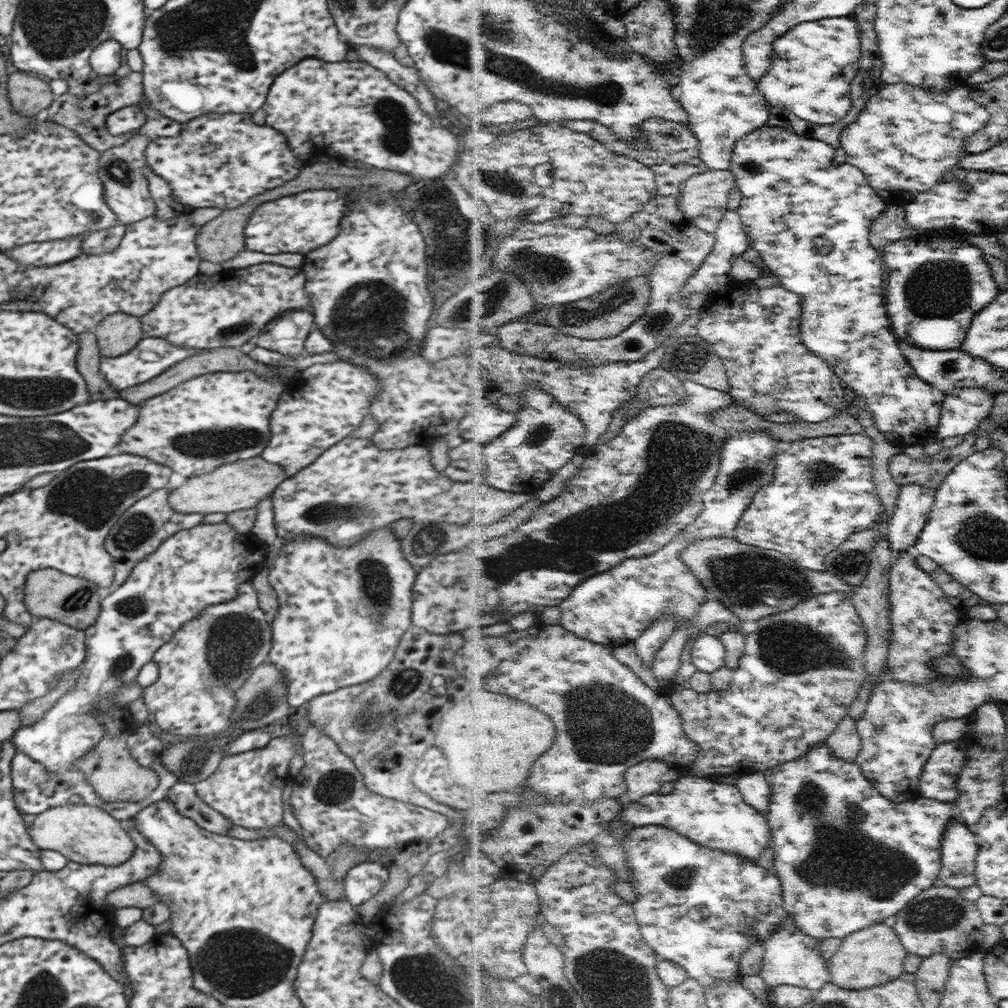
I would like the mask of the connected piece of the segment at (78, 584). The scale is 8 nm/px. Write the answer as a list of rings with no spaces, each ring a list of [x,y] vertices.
[[[43,568],[29,572],[25,582],[26,608],[32,617],[56,620],[82,631],[97,622],[101,607],[99,587],[89,580],[53,568]]]

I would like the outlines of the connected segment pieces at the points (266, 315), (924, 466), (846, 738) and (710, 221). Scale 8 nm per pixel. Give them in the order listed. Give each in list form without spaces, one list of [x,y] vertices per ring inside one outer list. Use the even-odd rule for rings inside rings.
[[[274,263],[225,269],[213,275],[198,274],[180,286],[165,290],[154,308],[139,317],[143,334],[163,338],[182,348],[240,348],[284,311],[306,309],[312,312],[306,298],[309,294],[304,294],[306,279],[302,268]]]
[[[966,433],[961,444],[952,448],[944,447],[934,455],[925,455],[918,459],[906,453],[893,456],[891,471],[901,487],[920,484],[935,490],[962,459],[974,454],[975,442],[976,437],[972,433]]]
[[[848,715],[838,726],[836,732],[829,736],[826,744],[843,759],[857,761],[865,746],[863,736],[859,732],[858,722]]]
[[[713,170],[696,175],[688,180],[679,196],[682,208],[685,213],[694,219],[702,230],[716,233],[728,211],[733,190],[739,188],[736,174],[732,170]]]

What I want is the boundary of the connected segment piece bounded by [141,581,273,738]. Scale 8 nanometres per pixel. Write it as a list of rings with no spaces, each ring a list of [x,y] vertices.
[[[251,581],[240,586],[240,589],[238,589],[238,596],[236,596],[232,601],[204,608],[204,611],[202,611],[198,617],[182,625],[182,628],[178,629],[178,631],[173,634],[173,637],[154,654],[154,657],[152,657],[152,661],[158,665],[159,677],[152,686],[146,687],[143,690],[141,696],[144,698],[144,704],[147,706],[147,710],[151,714],[152,726],[154,726],[154,728],[156,728],[156,730],[160,733],[165,732],[176,734],[176,736],[183,736],[184,738],[189,738],[190,736],[222,735],[223,732],[228,732],[228,729],[230,729],[230,718],[233,713],[233,708],[236,706],[237,690],[250,678],[251,672],[258,665],[262,665],[268,660],[272,641],[271,624],[267,621],[267,616],[259,606],[256,589],[254,589]]]

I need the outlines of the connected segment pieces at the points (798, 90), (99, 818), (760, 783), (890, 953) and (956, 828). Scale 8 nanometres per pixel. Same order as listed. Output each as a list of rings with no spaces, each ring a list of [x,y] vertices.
[[[845,16],[800,24],[777,40],[775,44],[773,67],[762,80],[759,87],[773,107],[790,109],[802,119],[820,125],[832,125],[848,119],[854,108],[854,80],[861,71],[863,40],[861,24],[857,17]]]
[[[84,802],[67,803],[36,814],[35,820],[27,829],[35,845],[41,850],[59,852],[68,861],[77,864],[98,864],[106,868],[119,866],[128,861],[137,847],[120,819],[114,818],[104,808]]]
[[[757,772],[753,775],[740,777],[737,784],[745,795],[745,799],[769,816],[773,802],[774,787],[770,784],[766,773]]]
[[[892,922],[874,924],[844,939],[838,954],[831,960],[830,980],[842,988],[852,990],[869,989],[892,983],[907,971],[905,962],[909,953]]]
[[[954,819],[950,822],[946,832],[944,832],[944,840],[941,848],[941,881],[948,887],[960,889],[968,888],[976,884],[976,862],[977,852],[979,849],[978,838],[975,830],[971,830],[961,819]]]

